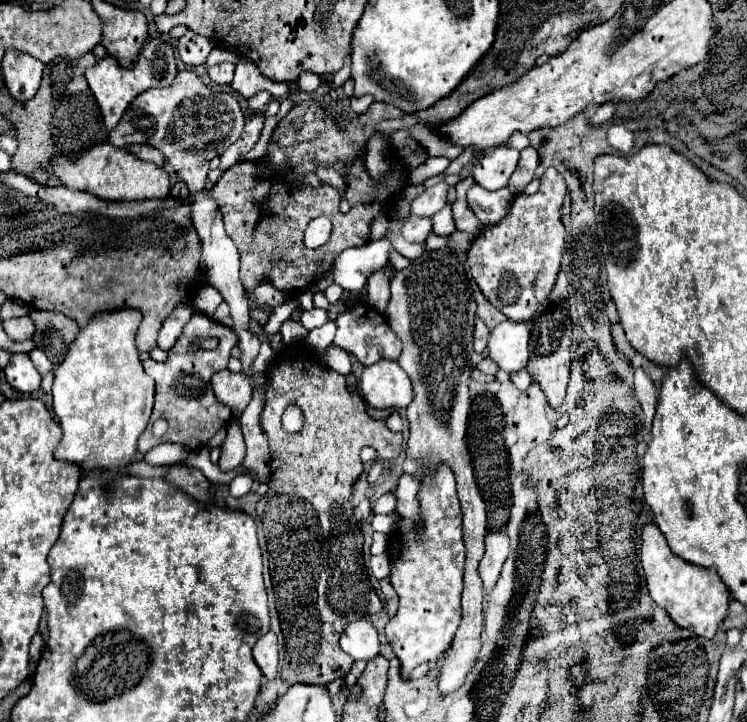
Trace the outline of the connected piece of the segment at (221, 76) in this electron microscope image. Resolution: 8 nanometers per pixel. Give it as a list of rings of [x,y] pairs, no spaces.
[[[212,65],[210,69],[208,69],[208,75],[210,75],[210,79],[214,81],[214,83],[218,83],[218,85],[226,85],[226,83],[230,83],[232,81],[232,75],[234,75],[234,65]]]

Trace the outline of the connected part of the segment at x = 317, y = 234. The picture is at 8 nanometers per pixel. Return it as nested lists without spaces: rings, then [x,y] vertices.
[[[318,217],[318,219],[310,221],[308,227],[306,227],[306,233],[304,233],[304,245],[306,247],[320,247],[320,245],[324,245],[328,241],[328,237],[330,237],[330,231],[332,231],[330,219]]]

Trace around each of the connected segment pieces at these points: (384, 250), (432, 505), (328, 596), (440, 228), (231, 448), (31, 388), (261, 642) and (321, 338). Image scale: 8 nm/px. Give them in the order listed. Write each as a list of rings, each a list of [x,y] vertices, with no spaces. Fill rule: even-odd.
[[[408,217],[390,219],[388,233],[380,241],[368,241],[364,247],[352,247],[342,251],[336,259],[336,267],[332,267],[334,283],[338,283],[346,291],[360,291],[368,277],[388,263],[388,253],[392,249],[392,239],[402,233]]]
[[[442,465],[432,477],[426,475],[418,497],[422,505],[422,519],[426,523],[424,535],[416,539],[412,523],[400,519],[400,555],[390,563],[390,579],[400,597],[400,607],[384,629],[386,639],[400,661],[402,679],[408,679],[420,663],[436,661],[438,655],[450,647],[460,627],[464,543],[460,503],[452,471]]]
[[[292,343],[288,347],[288,357],[282,355],[282,359],[274,361],[268,367],[266,375],[268,387],[266,407],[262,411],[262,427],[270,439],[272,473],[268,491],[260,497],[256,513],[262,521],[268,547],[272,547],[272,551],[268,549],[268,567],[286,645],[286,657],[280,677],[286,685],[328,685],[336,679],[346,677],[354,665],[352,657],[340,649],[340,633],[352,621],[366,619],[382,611],[382,601],[378,599],[364,565],[364,533],[360,521],[354,517],[352,505],[352,487],[364,473],[360,449],[370,445],[380,455],[390,455],[390,459],[394,459],[400,455],[402,449],[402,433],[392,433],[388,431],[384,421],[368,417],[362,397],[358,393],[348,391],[346,377],[332,369],[326,369],[318,361],[316,351],[308,349],[304,343]],[[290,403],[300,405],[306,417],[302,431],[296,435],[288,435],[280,427],[280,415]]]
[[[446,203],[444,205],[444,209],[442,211],[438,211],[434,217],[432,217],[432,231],[436,233],[436,235],[448,235],[448,233],[452,233],[452,231],[456,231],[454,229],[454,219],[452,219],[452,205],[450,203]]]
[[[236,417],[228,423],[226,439],[220,449],[222,449],[220,459],[218,459],[220,471],[232,471],[242,465],[242,459],[246,455],[246,445],[244,445],[244,437],[242,437],[242,427]]]
[[[14,353],[4,369],[8,383],[20,393],[34,393],[40,391],[40,373],[32,365],[26,353]]]
[[[268,631],[256,641],[252,655],[266,679],[274,679],[278,675],[278,643],[272,631]]]
[[[328,321],[328,323],[324,323],[322,327],[312,329],[312,331],[306,335],[304,343],[306,343],[308,347],[316,349],[316,351],[324,351],[324,349],[332,343],[334,333],[336,333],[336,323],[334,323],[334,321]]]

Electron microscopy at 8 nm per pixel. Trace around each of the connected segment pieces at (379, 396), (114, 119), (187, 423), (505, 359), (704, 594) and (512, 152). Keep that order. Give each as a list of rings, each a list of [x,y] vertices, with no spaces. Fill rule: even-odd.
[[[380,359],[364,367],[360,377],[364,401],[374,409],[400,409],[412,401],[412,385],[408,375],[392,359]]]
[[[148,37],[138,53],[134,67],[122,67],[116,59],[112,59],[112,55],[106,55],[102,61],[96,63],[96,67],[90,67],[86,71],[86,81],[98,101],[98,107],[104,115],[104,123],[110,131],[110,127],[114,127],[120,121],[124,109],[136,95],[150,87],[168,87],[176,79],[176,73],[176,57],[170,41],[162,41],[160,37]]]
[[[192,315],[190,325],[186,325],[186,333],[182,333],[180,341],[170,351],[168,361],[164,363],[154,363],[152,359],[146,361],[146,371],[156,381],[156,401],[154,401],[154,413],[150,421],[164,419],[168,423],[168,431],[158,439],[152,435],[148,427],[138,439],[138,451],[142,455],[154,445],[160,445],[166,441],[180,443],[182,447],[188,447],[188,449],[198,449],[206,445],[214,437],[214,433],[226,425],[226,421],[230,421],[232,411],[230,407],[222,405],[216,399],[210,387],[210,377],[226,369],[230,359],[230,349],[234,345],[236,345],[236,333],[230,327],[224,327],[218,321],[204,315]],[[200,337],[218,337],[220,343],[216,349],[202,349],[196,343]]]
[[[504,321],[490,331],[488,339],[488,359],[492,359],[498,369],[508,375],[518,373],[526,367],[530,359],[530,329],[528,323]]]
[[[646,523],[642,529],[640,559],[646,573],[646,585],[650,597],[668,611],[672,621],[706,639],[714,637],[728,611],[728,589],[722,583],[722,579],[718,579],[716,571],[712,567],[708,569],[686,563],[682,557],[672,553],[664,535],[654,523]]]
[[[494,147],[488,149],[484,159],[474,167],[474,181],[488,191],[498,191],[508,185],[510,175],[518,165],[518,151],[510,147]]]

